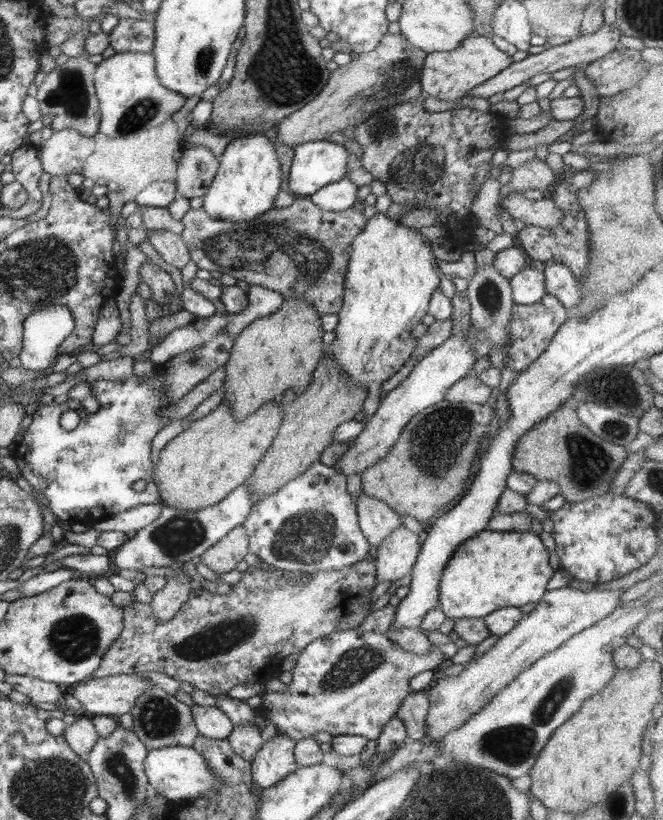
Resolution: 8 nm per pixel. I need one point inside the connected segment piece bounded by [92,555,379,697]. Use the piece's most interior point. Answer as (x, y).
(215, 642)

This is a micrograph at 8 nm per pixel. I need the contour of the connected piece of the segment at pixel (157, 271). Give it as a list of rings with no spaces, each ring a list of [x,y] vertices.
[[[150,260],[146,261],[144,264],[141,264],[141,266],[142,266],[142,267],[139,268],[139,274],[141,275],[141,281],[144,282],[144,284],[148,284],[148,286],[149,286],[150,289],[151,289],[150,298],[152,298],[152,299],[156,300],[157,302],[159,302],[159,304],[160,304],[160,309],[162,310],[162,315],[159,316],[159,317],[157,317],[157,318],[160,318],[160,317],[162,317],[162,316],[170,316],[170,315],[172,315],[172,314],[178,313],[180,310],[184,310],[184,308],[182,308],[182,300],[181,300],[181,297],[178,296],[178,294],[177,294],[177,286],[176,286],[175,282],[172,280],[172,276],[171,276],[168,272],[166,272],[166,270],[160,268],[160,266],[158,266],[158,265],[156,265],[156,264],[153,264]]]

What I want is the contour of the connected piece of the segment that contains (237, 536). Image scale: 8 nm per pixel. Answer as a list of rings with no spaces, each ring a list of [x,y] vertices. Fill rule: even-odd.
[[[242,525],[231,530],[222,540],[200,556],[201,563],[214,573],[229,573],[249,554],[248,533]]]

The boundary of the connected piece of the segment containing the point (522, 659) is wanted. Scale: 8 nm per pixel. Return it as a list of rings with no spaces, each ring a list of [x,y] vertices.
[[[596,585],[585,592],[569,587],[548,589],[533,611],[524,613],[511,632],[504,634],[488,652],[470,660],[460,674],[448,676],[444,680],[437,676],[436,685],[430,687],[430,707],[425,718],[428,742],[438,742],[452,729],[458,729],[462,723],[466,723],[466,719],[483,710],[520,672],[562,646],[571,637],[610,616],[620,607],[622,594],[622,590],[600,590]]]

